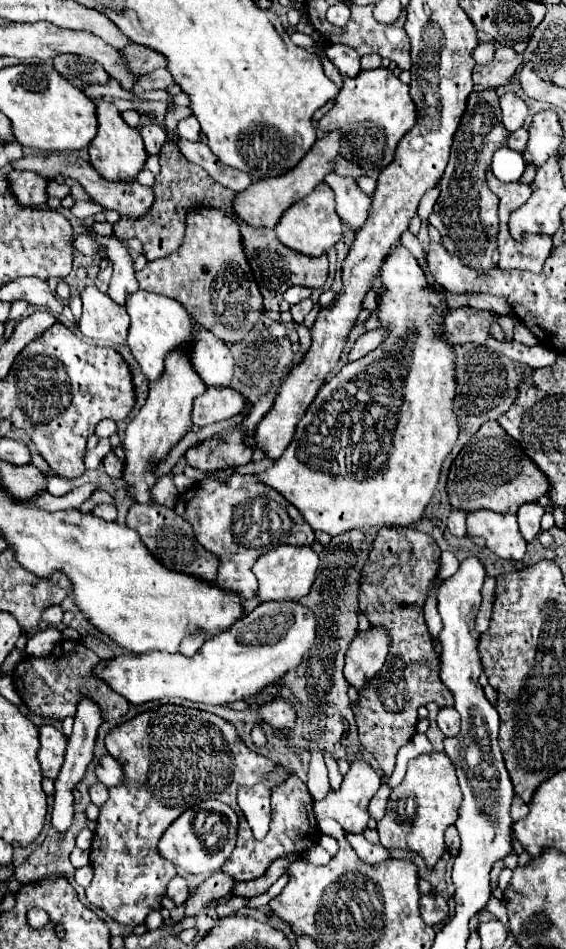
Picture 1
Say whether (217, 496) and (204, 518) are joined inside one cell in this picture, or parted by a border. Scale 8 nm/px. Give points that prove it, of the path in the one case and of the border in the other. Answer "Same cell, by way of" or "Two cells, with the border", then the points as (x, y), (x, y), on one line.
Same cell, by way of (207, 506)

